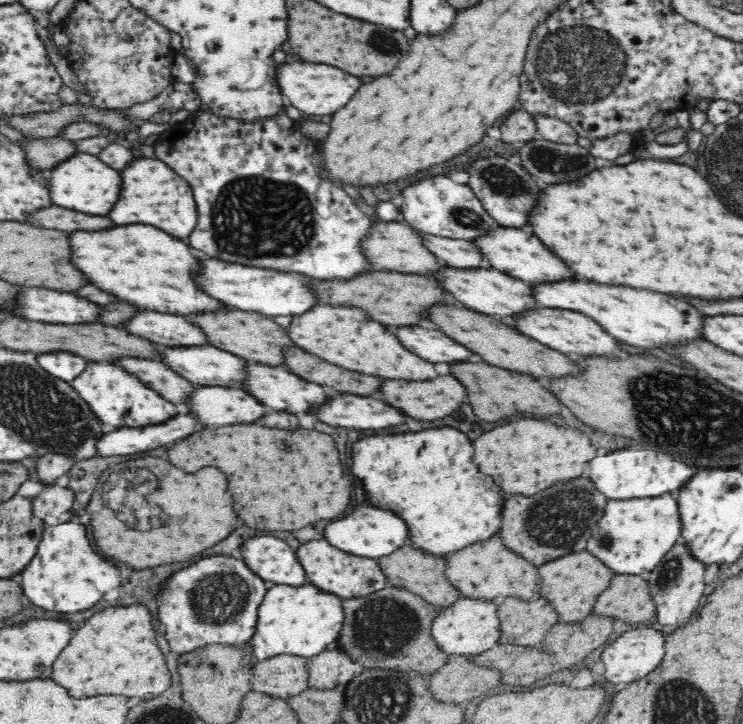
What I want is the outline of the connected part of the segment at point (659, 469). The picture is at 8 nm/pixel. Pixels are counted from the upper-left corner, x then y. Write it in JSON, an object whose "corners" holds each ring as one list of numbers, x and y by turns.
{"corners":[[616,450,606,456,598,456,588,462,590,466,590,482,594,488,612,500,628,500,628,498,656,498,668,492,678,490,692,478,692,468,682,462,676,462,668,454,650,452,650,450]]}

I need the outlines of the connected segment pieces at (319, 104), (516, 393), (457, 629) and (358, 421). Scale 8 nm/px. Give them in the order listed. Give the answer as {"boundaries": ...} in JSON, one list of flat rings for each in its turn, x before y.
{"boundaries":[[[286,64,278,68,278,76,280,76,280,86,284,96,290,100,290,104,294,108,298,108,304,115,308,116,326,116,326,114,334,114,338,108,346,106,348,100,360,90,360,86,364,84,360,76,352,76,340,68,334,66,326,66,326,64]],[[456,364,456,368,452,370,452,374,460,376,460,380,466,384,468,388,468,396,470,402,474,406,474,412,488,422,498,422,510,416,524,416,524,414,548,414,548,416,560,416,562,412,562,404,560,400,554,396,552,390,542,388,532,376,524,376,524,374,516,374,492,364]],[[458,600,446,610,440,610,432,622,432,638,446,655,467,655,473,657,491,649,499,638,496,602]],[[342,394,320,410,320,420,356,430,380,430,408,424,412,418,382,400]]]}

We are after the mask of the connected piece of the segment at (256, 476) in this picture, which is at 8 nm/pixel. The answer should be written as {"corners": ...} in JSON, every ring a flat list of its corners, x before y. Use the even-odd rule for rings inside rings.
{"corners":[[232,424,198,430,190,434,186,440,176,442,166,454,168,462,184,470,186,474,192,474,204,466,222,466,218,470,222,470,228,478,228,490,234,498,234,512,250,528,288,532,298,530,310,522,322,520,322,510,326,506,328,518,336,518,344,512,338,510,338,494,344,500,344,492,348,492,348,480,342,476,338,450,328,434,310,430,288,432,256,424],[200,436,204,436,208,444,204,444]]}

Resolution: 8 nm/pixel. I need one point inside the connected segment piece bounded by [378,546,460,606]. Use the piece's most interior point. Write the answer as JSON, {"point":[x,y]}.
{"point":[420,573]}

